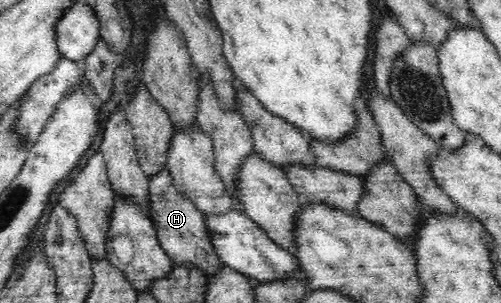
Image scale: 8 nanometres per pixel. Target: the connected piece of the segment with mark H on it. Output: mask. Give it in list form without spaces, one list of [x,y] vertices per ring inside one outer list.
[[[165,166],[158,173],[149,177],[150,213],[148,217],[154,222],[157,238],[173,263],[193,265],[201,269],[205,276],[214,275],[225,265],[214,251],[209,229],[204,221],[203,211],[193,201],[184,197],[174,185],[170,170]]]

